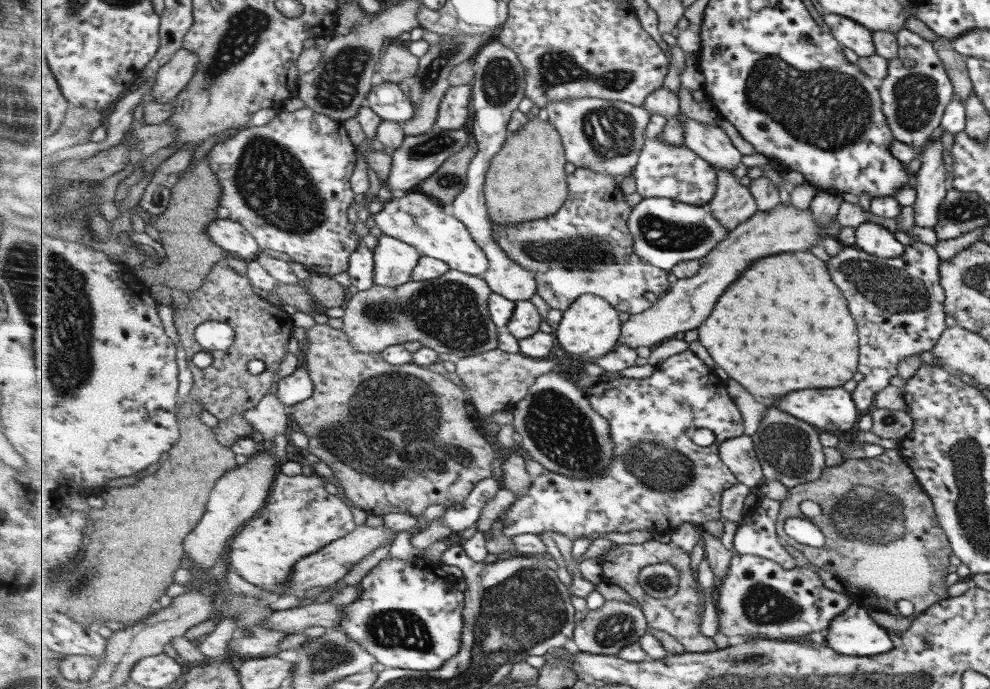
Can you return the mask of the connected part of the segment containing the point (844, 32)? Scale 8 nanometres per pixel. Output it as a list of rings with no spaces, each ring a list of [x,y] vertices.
[[[825,13],[822,17],[823,23],[829,27],[839,44],[852,50],[857,57],[867,58],[875,54],[872,34],[868,28],[835,14]]]

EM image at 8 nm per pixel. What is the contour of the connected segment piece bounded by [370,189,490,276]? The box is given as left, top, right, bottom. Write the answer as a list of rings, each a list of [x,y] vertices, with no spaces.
[[[418,189],[384,202],[382,210],[370,219],[382,234],[394,236],[414,246],[421,257],[431,256],[443,260],[453,270],[473,276],[484,276],[489,270],[489,258],[478,241],[471,236],[467,225],[455,215],[445,214],[443,204]]]

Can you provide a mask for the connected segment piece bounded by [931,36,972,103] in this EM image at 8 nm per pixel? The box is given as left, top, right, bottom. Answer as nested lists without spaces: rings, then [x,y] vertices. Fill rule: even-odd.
[[[937,36],[931,47],[937,50],[937,57],[943,65],[943,70],[947,73],[950,83],[954,88],[953,92],[961,99],[964,100],[972,92],[972,84],[966,71],[965,57],[952,50],[951,42],[941,36]]]

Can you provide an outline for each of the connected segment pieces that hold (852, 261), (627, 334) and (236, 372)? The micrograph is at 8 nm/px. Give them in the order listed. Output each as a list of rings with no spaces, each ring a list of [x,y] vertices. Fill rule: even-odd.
[[[912,241],[904,246],[901,256],[891,259],[881,259],[862,252],[854,246],[842,245],[836,256],[830,257],[827,268],[831,274],[831,280],[841,289],[846,297],[849,314],[853,317],[857,334],[859,334],[859,364],[858,371],[863,374],[861,381],[856,382],[852,390],[854,403],[859,412],[868,412],[871,409],[874,396],[889,385],[889,378],[896,375],[896,364],[905,356],[919,355],[935,344],[939,335],[945,330],[943,321],[944,292],[939,284],[938,266],[940,260],[934,252],[934,248],[928,244]]]
[[[779,203],[771,210],[760,210],[755,216],[732,230],[728,237],[711,251],[711,254],[700,260],[701,268],[695,276],[678,279],[671,290],[649,310],[630,315],[622,324],[622,338],[619,339],[618,345],[653,348],[679,332],[698,329],[709,318],[723,292],[753,264],[753,260],[773,254],[809,251],[811,246],[821,244],[823,238],[837,235],[840,227],[836,216],[826,227],[818,227],[808,208],[800,209],[792,203]]]
[[[219,262],[206,276],[201,288],[189,292],[189,307],[179,311],[175,309],[175,326],[177,326],[181,344],[185,352],[187,368],[192,375],[191,397],[199,399],[205,410],[211,412],[218,420],[214,433],[222,445],[235,444],[243,436],[251,436],[254,426],[244,417],[244,412],[257,408],[262,398],[275,389],[275,374],[279,364],[287,354],[287,344],[293,332],[291,309],[271,305],[251,290],[250,277],[237,272],[227,274],[224,262]],[[209,321],[226,322],[236,330],[235,342],[227,350],[211,350],[201,346],[195,338],[195,329]],[[197,352],[208,352],[213,356],[212,367],[200,369],[191,363]],[[261,360],[265,370],[259,374],[249,372],[249,362]]]

